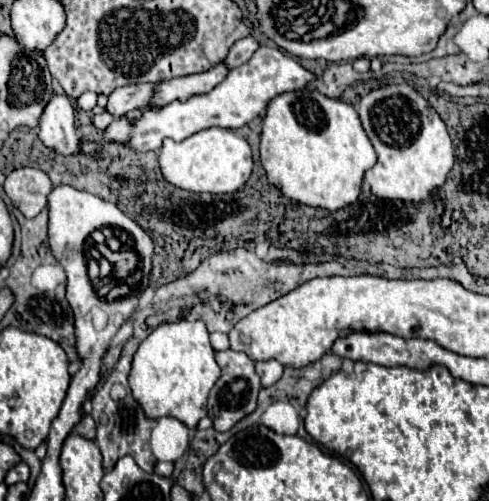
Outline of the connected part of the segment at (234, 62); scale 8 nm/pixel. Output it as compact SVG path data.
M244 37L244 39L238 39L238 43L234 43L234 47L230 47L230 51L228 51L228 57L224 59L224 65L228 67L228 69L234 69L234 67L240 67L240 65L244 65L252 55L254 55L254 51L258 49L260 45L258 45L258 41L254 39L254 37Z

